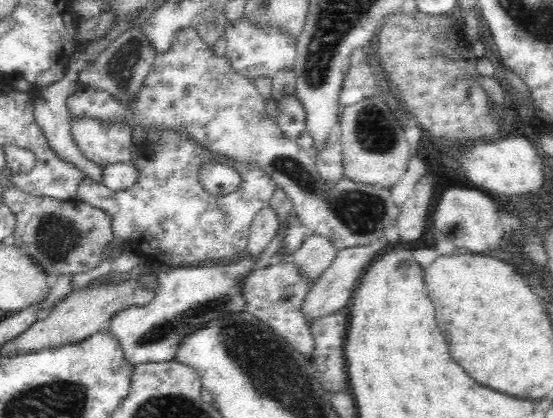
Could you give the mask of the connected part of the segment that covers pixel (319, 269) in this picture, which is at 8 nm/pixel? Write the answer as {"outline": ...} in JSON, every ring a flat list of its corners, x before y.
{"outline":[[308,233,302,246,290,258,313,282,332,264,337,250,326,237]]}

